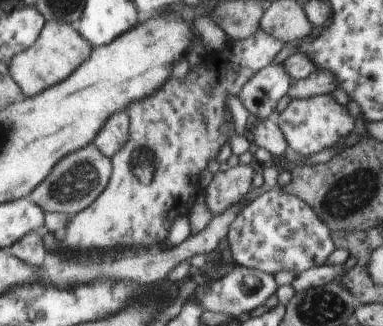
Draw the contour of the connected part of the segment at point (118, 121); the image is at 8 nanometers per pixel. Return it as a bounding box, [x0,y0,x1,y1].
[94,110,130,157]

